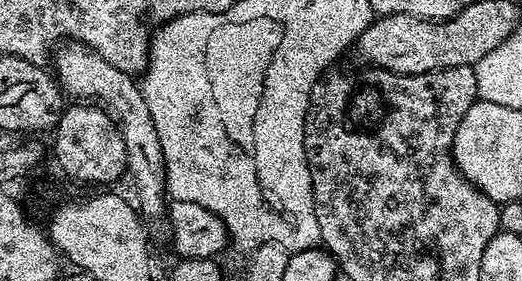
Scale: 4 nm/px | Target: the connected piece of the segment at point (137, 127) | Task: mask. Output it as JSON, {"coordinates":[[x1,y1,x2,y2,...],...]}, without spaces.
{"coordinates":[[78,41,58,44,51,65,55,70,55,78,61,92,66,98,76,99,81,103,95,99,96,104,112,117,114,125,123,135,125,168,128,180,133,180,133,189,137,192,136,208,142,218,164,218,167,213,167,190,163,147,159,147,159,133,155,131,155,121,151,119,151,111,147,111,147,99,143,99,140,84,130,74,119,71,119,67,111,67,111,63,107,63,105,59]]}

